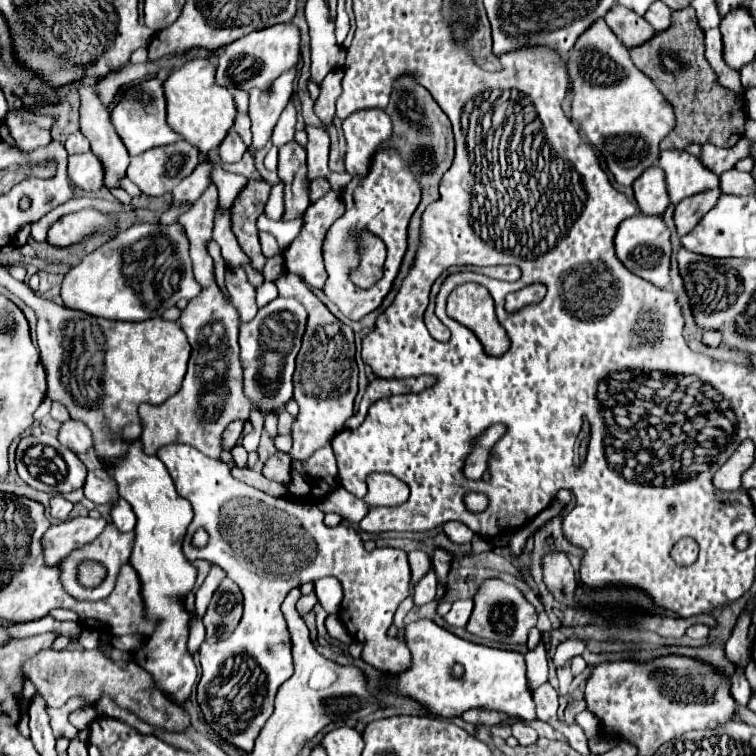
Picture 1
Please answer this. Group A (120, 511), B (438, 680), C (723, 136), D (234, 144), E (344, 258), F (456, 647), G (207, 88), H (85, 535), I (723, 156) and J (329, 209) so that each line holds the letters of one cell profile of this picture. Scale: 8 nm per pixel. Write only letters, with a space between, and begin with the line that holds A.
A
B F
C
D
E
G
H
I
J

